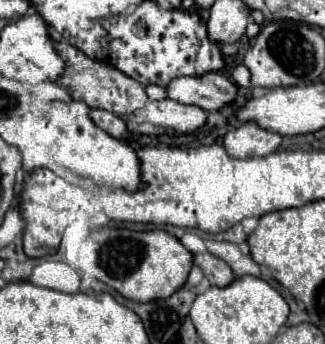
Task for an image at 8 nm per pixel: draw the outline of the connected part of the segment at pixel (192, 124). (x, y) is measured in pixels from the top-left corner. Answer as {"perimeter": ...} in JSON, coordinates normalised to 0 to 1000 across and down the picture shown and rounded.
{"perimeter":[[[508,285],[489,297],[458,291],[440,308],[434,337],[465,360],[532,372],[545,384],[600,384],[631,360],[631,343],[637,343],[612,308],[569,308],[526,285]]]}

